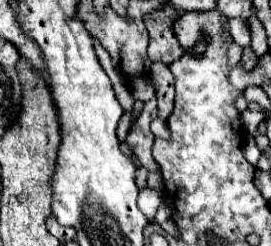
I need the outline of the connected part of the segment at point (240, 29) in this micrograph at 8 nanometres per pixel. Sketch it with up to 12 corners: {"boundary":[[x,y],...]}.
{"boundary":[[231,18],[231,36],[239,46],[251,46],[245,18]]}

